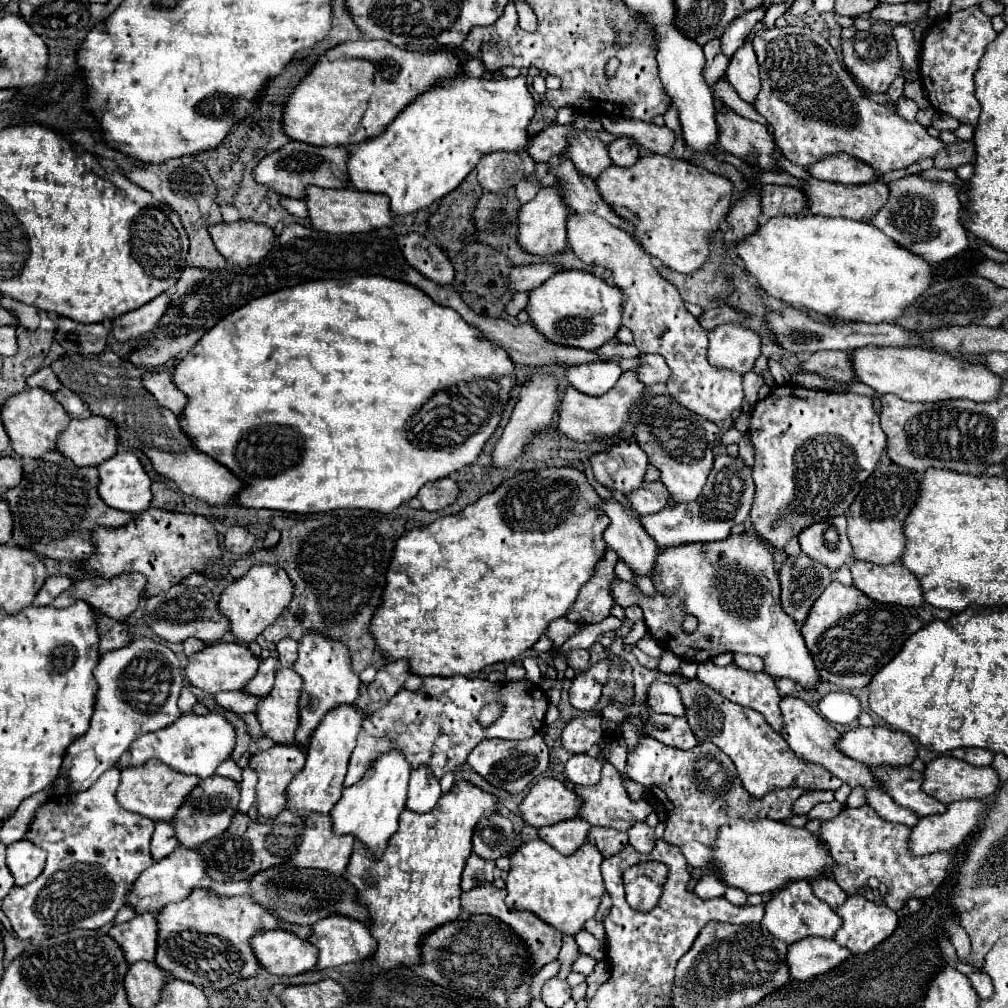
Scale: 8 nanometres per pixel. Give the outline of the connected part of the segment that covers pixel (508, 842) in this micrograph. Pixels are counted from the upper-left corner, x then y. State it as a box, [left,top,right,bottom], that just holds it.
[473,814,519,860]

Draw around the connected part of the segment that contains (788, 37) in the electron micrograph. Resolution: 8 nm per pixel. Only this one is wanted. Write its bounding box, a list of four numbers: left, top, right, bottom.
[751,26,945,176]

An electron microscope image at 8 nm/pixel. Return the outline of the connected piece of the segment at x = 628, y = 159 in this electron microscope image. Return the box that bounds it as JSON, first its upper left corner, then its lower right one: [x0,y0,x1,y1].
[607,140,639,168]

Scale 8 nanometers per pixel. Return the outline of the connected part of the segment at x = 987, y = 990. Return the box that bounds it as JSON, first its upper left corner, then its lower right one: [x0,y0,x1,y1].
[969,974,993,1000]

